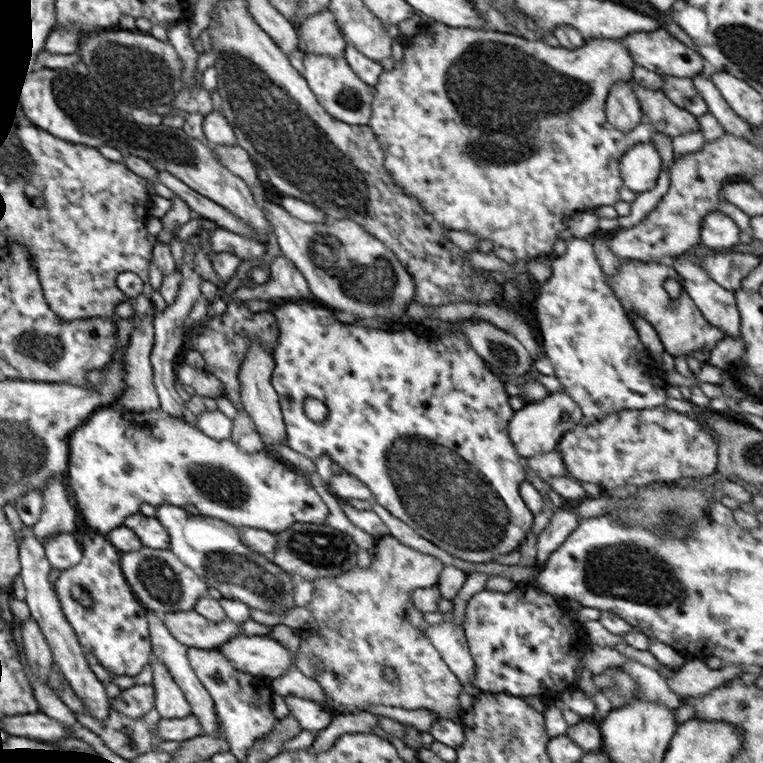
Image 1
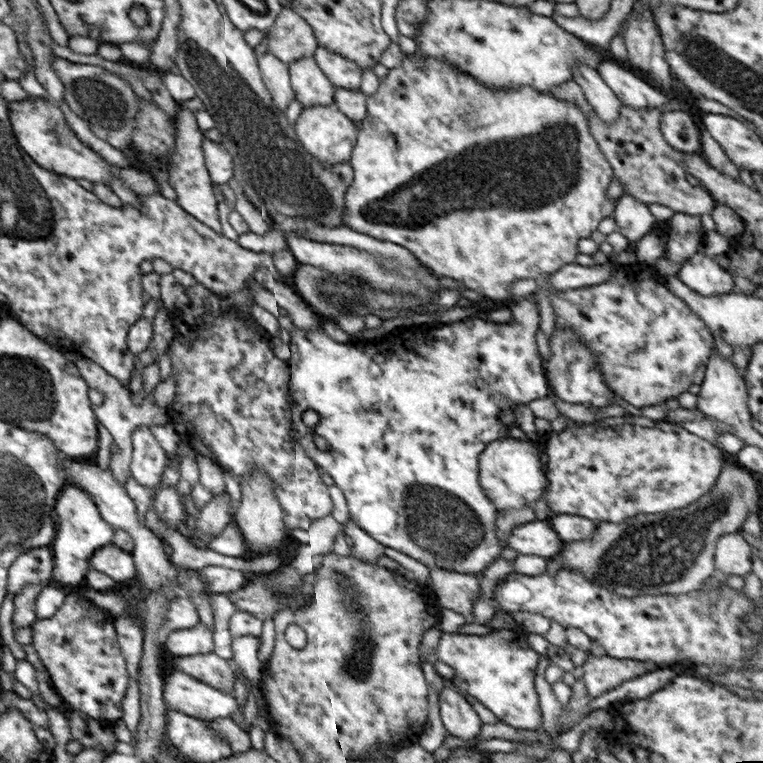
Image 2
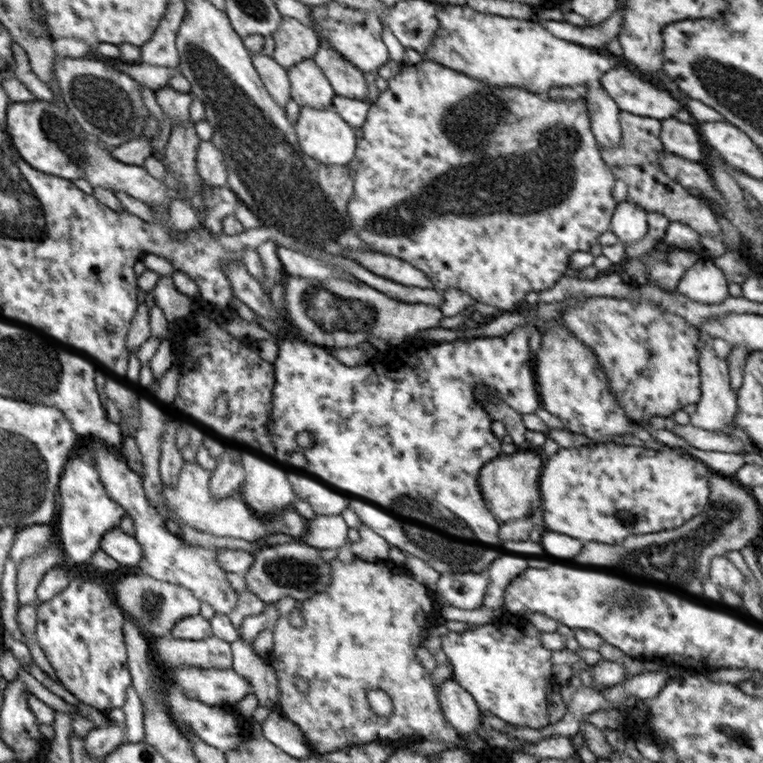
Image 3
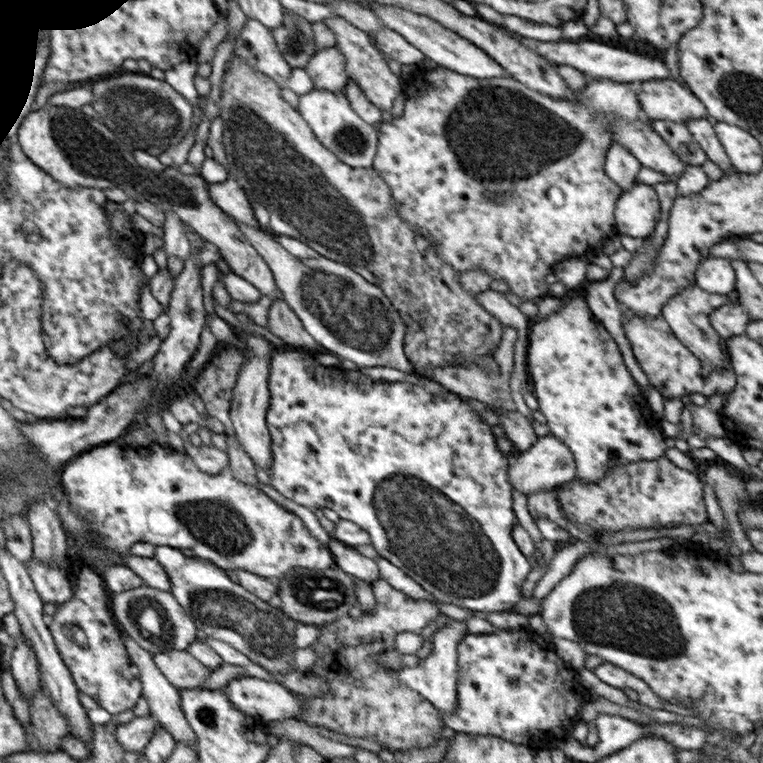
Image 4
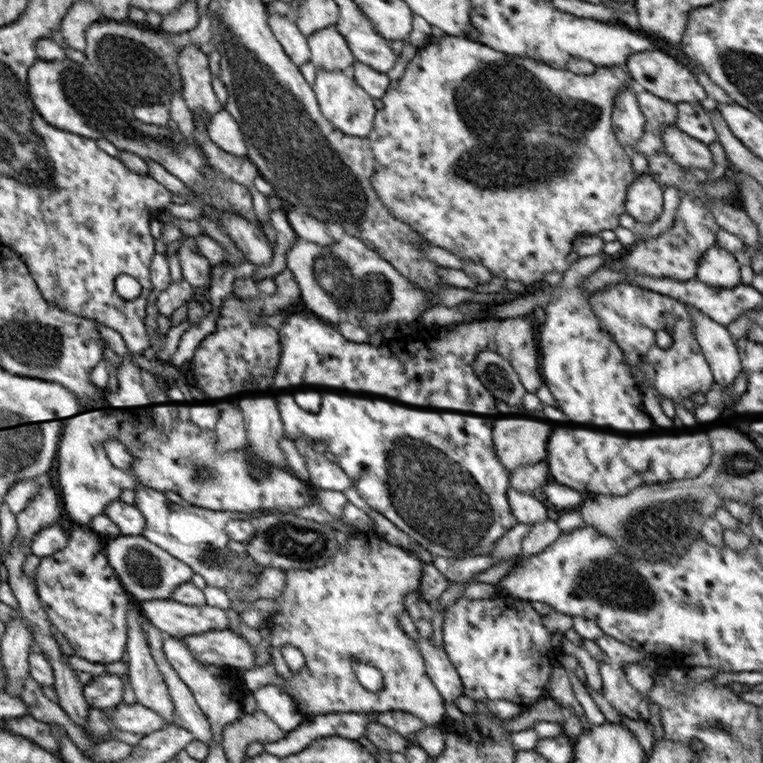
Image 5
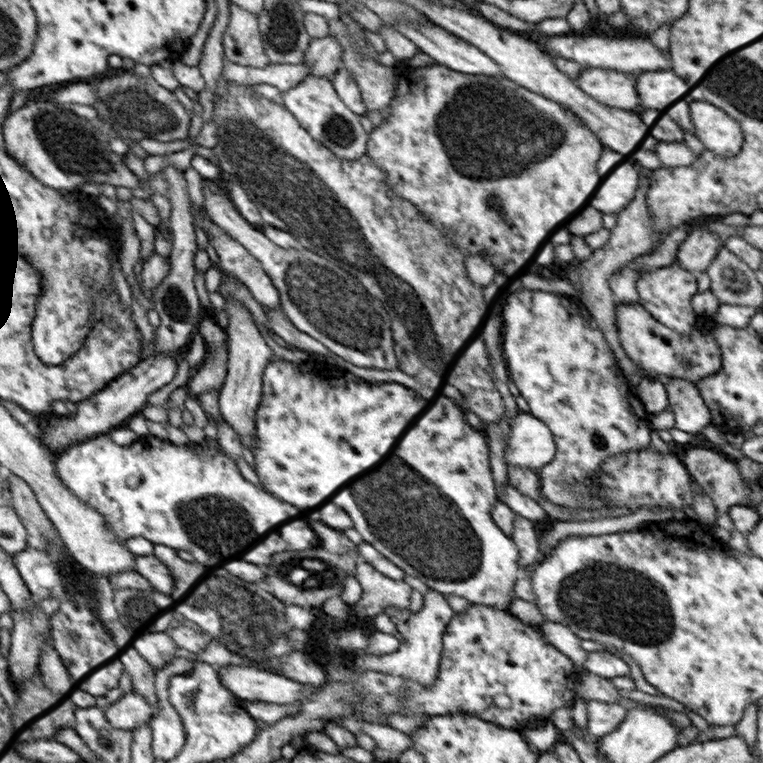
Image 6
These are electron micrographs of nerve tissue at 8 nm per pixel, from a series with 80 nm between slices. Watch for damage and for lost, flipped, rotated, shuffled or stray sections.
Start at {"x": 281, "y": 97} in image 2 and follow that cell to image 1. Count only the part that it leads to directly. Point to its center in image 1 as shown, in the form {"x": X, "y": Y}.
{"x": 280, "y": 29}

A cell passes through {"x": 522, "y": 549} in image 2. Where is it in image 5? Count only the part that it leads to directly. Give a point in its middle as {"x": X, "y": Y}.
{"x": 529, "y": 509}

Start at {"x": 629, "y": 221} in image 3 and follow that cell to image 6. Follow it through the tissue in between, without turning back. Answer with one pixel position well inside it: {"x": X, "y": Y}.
{"x": 611, "y": 193}

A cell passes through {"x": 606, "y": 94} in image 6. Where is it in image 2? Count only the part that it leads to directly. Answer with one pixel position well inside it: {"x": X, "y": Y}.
{"x": 487, "y": 186}

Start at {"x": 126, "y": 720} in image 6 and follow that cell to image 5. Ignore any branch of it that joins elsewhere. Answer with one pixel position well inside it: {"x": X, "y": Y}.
{"x": 102, "y": 692}

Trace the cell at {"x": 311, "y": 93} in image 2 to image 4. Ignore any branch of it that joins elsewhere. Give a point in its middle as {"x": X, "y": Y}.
{"x": 327, "y": 68}

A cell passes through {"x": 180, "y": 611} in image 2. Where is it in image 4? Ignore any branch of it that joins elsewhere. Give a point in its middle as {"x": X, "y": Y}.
{"x": 152, "y": 618}

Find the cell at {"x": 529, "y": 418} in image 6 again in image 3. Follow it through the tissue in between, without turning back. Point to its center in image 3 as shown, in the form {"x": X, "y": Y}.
{"x": 510, "y": 485}

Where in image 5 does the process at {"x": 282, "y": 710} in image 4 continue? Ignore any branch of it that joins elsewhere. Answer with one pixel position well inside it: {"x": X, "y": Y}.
{"x": 222, "y": 647}

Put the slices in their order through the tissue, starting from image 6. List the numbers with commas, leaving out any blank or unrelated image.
6, 4, 1, 5, 3, 2

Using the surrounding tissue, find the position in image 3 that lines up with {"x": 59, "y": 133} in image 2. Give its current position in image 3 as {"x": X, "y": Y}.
{"x": 55, "y": 131}

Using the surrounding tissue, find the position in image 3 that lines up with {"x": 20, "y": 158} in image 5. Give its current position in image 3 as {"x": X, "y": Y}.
{"x": 0, "y": 205}

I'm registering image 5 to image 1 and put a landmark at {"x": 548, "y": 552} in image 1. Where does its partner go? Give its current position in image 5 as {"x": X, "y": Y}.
{"x": 531, "y": 557}

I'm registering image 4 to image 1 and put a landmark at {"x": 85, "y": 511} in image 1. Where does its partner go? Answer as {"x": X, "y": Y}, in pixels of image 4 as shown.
{"x": 79, "y": 550}

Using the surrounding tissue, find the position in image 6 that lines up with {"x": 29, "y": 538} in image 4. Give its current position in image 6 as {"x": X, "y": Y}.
{"x": 22, "y": 536}

